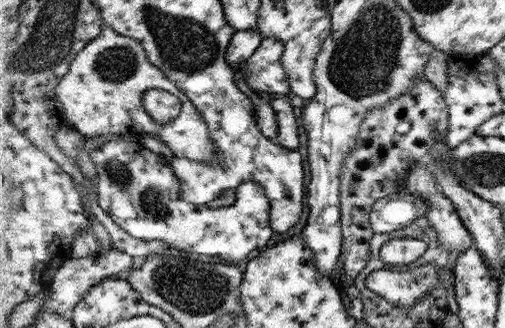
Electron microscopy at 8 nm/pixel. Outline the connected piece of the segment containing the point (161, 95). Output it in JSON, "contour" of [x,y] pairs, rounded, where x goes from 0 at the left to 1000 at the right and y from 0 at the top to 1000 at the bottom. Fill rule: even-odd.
{"contour":[[[299,271],[287,284],[285,314],[301,369],[313,387],[331,387],[360,345],[360,305],[341,280],[323,271]]]}

